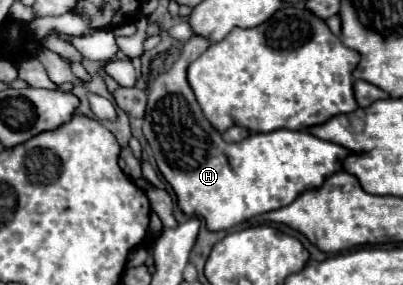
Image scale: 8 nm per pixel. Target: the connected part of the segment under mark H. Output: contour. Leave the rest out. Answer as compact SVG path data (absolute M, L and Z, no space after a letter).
M193 35L183 45L183 53L175 61L175 65L153 81L147 111L143 117L143 135L153 149L161 175L175 191L179 209L189 217L199 215L201 219L205 219L209 231L225 231L255 215L289 205L305 189L319 187L327 175L333 175L341 169L341 163L349 155L349 151L337 143L313 137L307 131L289 131L289 129L277 129L271 133L253 133L241 143L225 141L223 135L201 113L195 95L187 83L187 65L195 61L209 45L211 41L207 37Z

